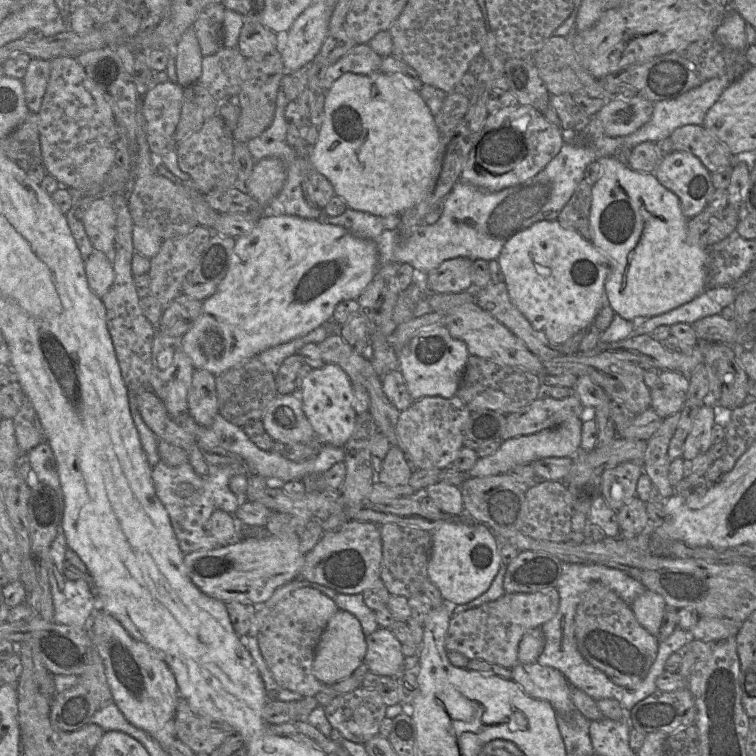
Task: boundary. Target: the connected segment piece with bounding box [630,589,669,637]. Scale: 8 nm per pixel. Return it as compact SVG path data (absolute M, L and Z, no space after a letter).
M646 589L630 603L630 606L638 622L650 634L657 637L663 618L669 609L664 598Z

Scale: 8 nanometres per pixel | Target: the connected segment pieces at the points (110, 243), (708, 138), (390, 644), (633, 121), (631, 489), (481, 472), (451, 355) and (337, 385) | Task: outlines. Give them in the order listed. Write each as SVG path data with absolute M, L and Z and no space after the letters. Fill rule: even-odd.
M111 196L94 199L81 221L94 250L107 255L115 248L116 214L111 204Z
M703 125L682 126L669 138L675 151L696 156L711 174L736 164L736 156Z
M379 627L366 636L367 651L363 663L379 676L397 677L405 671L402 644L391 630Z
M637 95L607 101L596 114L608 136L630 135L645 125L652 116L654 103Z
M624 462L605 470L601 475L601 495L608 506L618 512L636 496L636 486L643 473L638 462Z
M571 417L556 427L504 440L493 454L479 458L473 468L467 472L467 476L485 477L506 474L516 466L530 464L540 458L572 457L580 451L582 423L579 417Z
M435 326L419 332L398 356L408 391L414 401L425 396L451 398L457 394L469 352L466 343L453 337L446 326Z
M326 363L304 379L301 392L302 409L315 432L316 438L324 445L343 447L351 437L355 422L353 384L347 373L338 365Z

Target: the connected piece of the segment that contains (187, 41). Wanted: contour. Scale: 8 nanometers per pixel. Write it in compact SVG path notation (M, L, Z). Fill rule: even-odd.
M194 28L182 35L176 48L177 82L182 88L199 82L202 75L203 55Z

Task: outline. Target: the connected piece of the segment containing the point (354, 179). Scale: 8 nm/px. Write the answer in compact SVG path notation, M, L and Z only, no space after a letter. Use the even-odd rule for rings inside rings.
M382 71L371 74L347 72L340 76L326 93L323 124L320 127L317 142L311 150L309 147L308 159L311 165L331 182L335 195L341 197L348 208L379 216L400 215L404 210L424 199L428 194L432 178L435 178L435 167L440 144L441 134L434 122L434 116L419 92L414 89L413 83L407 77L399 73L384 73Z

